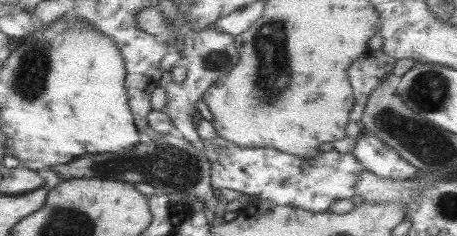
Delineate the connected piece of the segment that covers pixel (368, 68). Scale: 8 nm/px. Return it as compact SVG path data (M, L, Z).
M365 49L351 65L346 69L347 79L351 85L353 95L353 106L349 111L349 120L360 121L365 107L366 99L379 87L379 82L391 76L395 59L383 55L380 51Z

